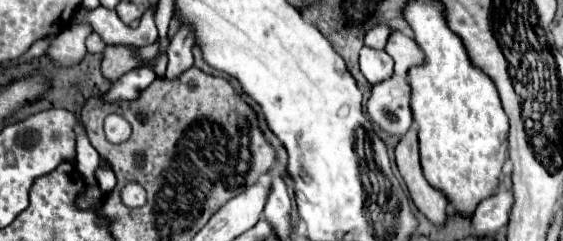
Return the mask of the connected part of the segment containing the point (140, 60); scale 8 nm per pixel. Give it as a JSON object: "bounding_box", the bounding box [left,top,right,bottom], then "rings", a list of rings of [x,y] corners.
{"bounding_box":[101,42,159,82],"rings":[[[159,42],[145,46],[145,48],[129,48],[129,46],[107,46],[103,50],[103,62],[101,62],[101,72],[105,80],[115,82],[123,74],[145,66],[155,58],[159,50]]]}

